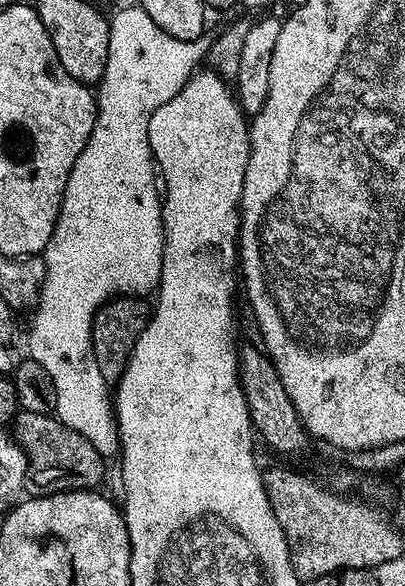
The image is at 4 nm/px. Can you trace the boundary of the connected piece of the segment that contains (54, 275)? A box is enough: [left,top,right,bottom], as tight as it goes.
[27,105,164,459]

